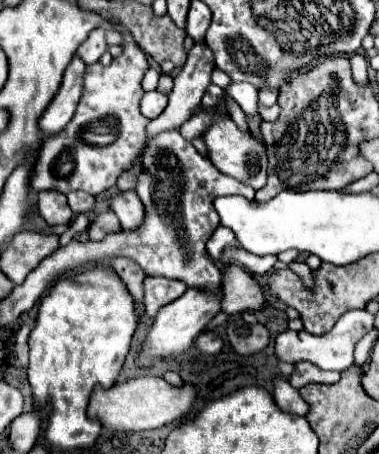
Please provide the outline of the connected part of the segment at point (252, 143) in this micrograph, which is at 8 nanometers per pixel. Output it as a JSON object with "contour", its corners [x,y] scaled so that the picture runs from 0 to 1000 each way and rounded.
{"contour":[[[528,233],[517,242],[538,242],[559,256],[559,273],[533,295],[533,308],[544,317],[549,348],[565,357],[565,366],[580,379],[665,410],[670,419],[686,419],[702,405],[702,370],[707,370],[707,344],[697,317],[660,291],[639,291],[596,247],[575,247],[570,238],[544,238],[544,233]]]}

